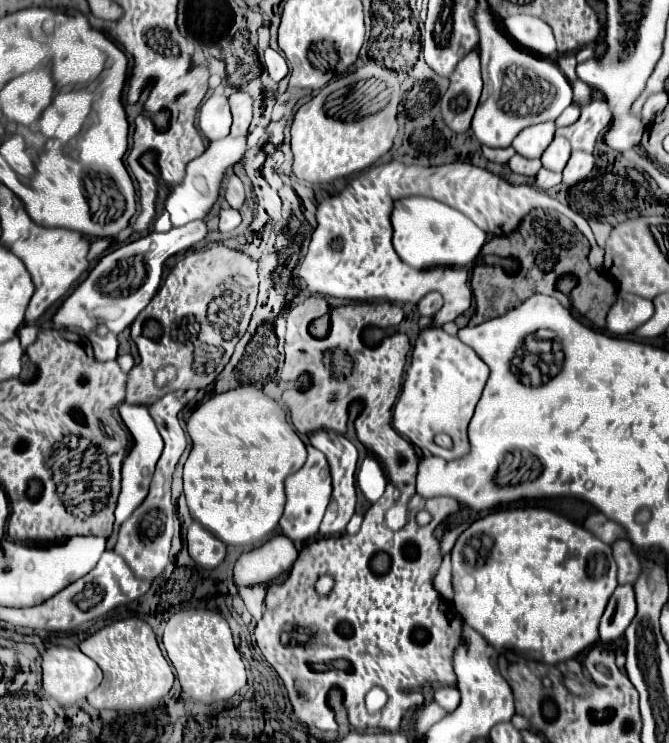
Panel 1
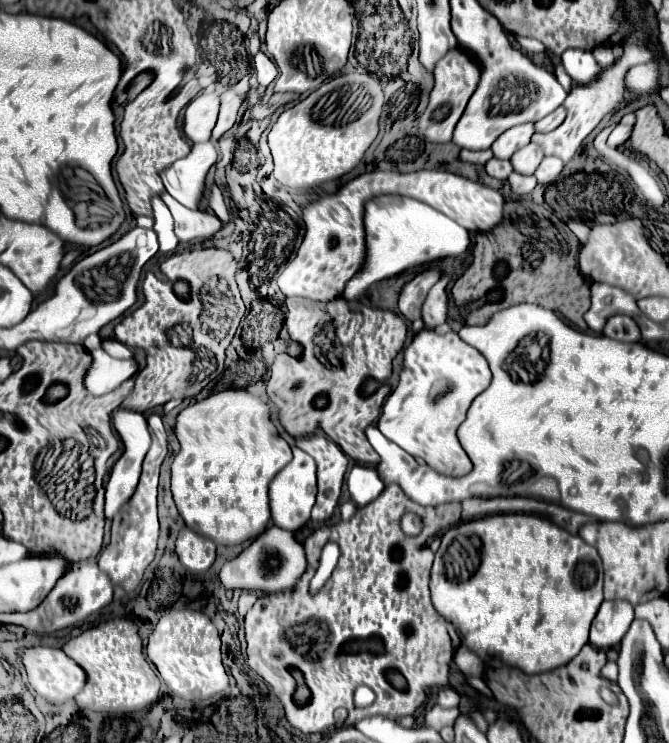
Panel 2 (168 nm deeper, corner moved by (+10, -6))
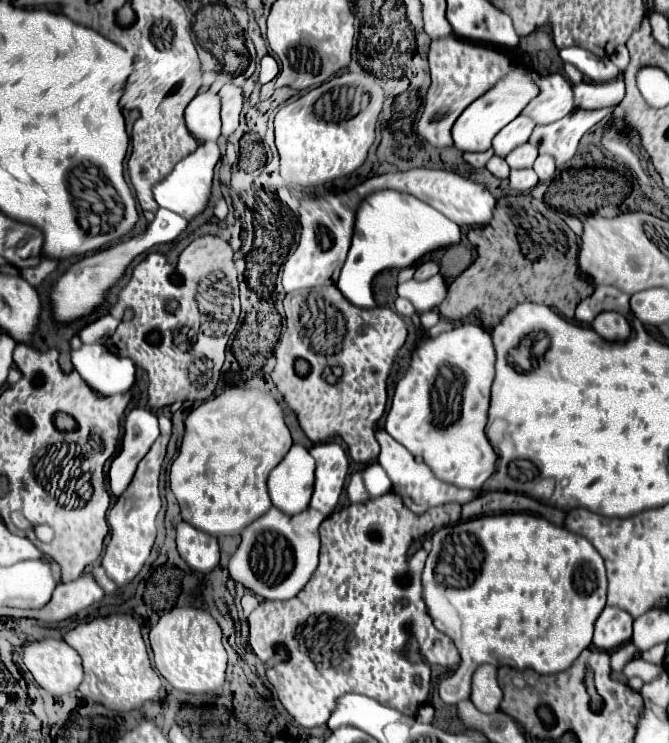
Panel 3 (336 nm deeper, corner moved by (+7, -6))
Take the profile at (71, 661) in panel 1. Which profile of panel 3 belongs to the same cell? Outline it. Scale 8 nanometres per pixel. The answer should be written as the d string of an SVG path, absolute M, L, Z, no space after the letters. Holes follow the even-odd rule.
M33 641L27 645L23 661L35 681L53 695L73 693L83 681L81 657L65 641Z

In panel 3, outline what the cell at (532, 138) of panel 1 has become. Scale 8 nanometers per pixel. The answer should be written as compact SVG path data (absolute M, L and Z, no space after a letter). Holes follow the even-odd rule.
M519 115L517 119L513 119L513 123L507 123L495 137L493 137L493 149L495 149L495 155L499 157L507 157L515 147L523 145L529 141L529 135L533 131L535 123L525 117L525 115Z

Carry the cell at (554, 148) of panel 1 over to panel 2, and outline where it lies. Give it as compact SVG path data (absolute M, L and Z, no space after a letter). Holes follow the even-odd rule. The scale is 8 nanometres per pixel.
M530 143L526 147L522 147L516 155L512 155L512 165L514 171L522 173L522 175L534 175L534 171L538 169L538 163L542 163L544 159L544 151L542 147L538 147L536 143Z

